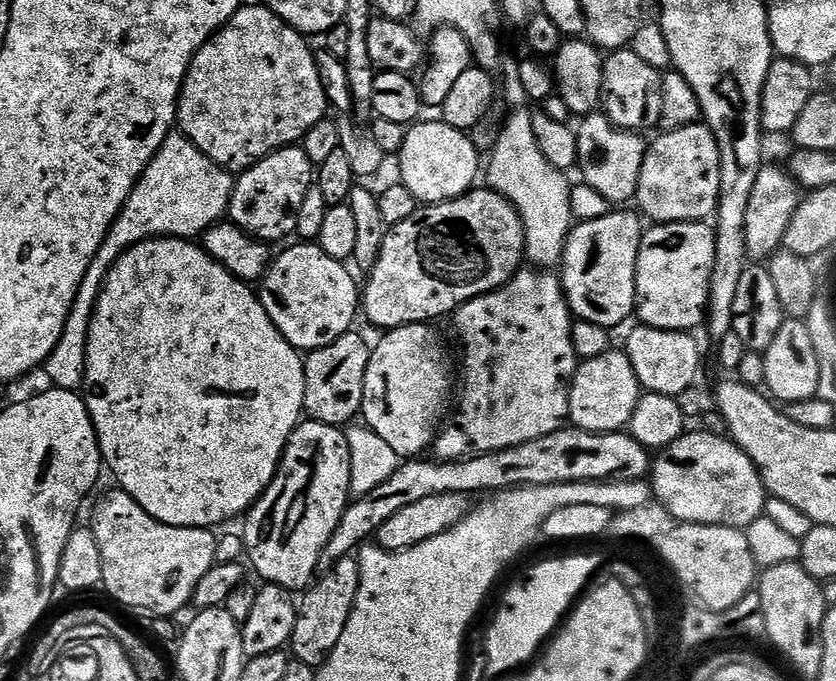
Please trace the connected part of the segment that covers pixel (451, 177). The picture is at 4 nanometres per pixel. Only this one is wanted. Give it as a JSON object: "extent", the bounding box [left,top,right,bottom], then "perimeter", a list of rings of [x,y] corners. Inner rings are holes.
{"extent":[398,118,482,206],"perimeter":[[[440,118],[426,120],[408,128],[406,142],[402,144],[402,150],[398,154],[399,179],[408,187],[410,194],[414,194],[416,201],[424,206],[465,196],[473,191],[477,183],[476,175],[479,172],[481,175],[482,172],[482,154],[471,142],[469,133],[459,132]]]}

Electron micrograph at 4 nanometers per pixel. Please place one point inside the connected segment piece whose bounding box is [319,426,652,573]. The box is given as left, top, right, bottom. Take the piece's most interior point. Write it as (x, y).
(569, 455)

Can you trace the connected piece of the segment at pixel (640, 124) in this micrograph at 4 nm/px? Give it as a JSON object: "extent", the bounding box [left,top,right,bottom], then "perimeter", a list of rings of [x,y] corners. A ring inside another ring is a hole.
{"extent":[601,49,663,132],"perimeter":[[[631,49],[613,51],[604,62],[603,66],[603,90],[601,92],[602,108],[605,115],[620,128],[628,131],[646,132],[648,128],[656,128],[659,125],[662,114],[662,81],[663,75],[659,69],[647,66]]]}

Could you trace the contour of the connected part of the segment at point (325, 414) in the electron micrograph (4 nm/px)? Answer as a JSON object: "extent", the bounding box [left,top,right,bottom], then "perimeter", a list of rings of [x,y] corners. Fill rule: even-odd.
{"extent":[304,332,372,426],"perimeter":[[[347,332],[342,338],[330,342],[330,346],[307,353],[304,362],[304,411],[311,419],[323,424],[348,426],[361,415],[366,366],[372,357],[372,348],[358,332]]]}

